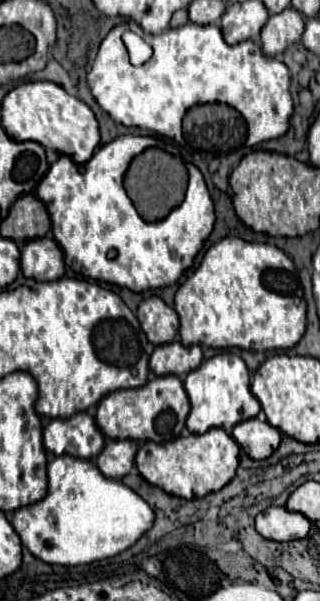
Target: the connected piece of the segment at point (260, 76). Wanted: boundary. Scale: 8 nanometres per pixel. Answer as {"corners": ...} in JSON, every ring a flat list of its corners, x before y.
{"corners":[[188,22,180,28,168,28,158,36,145,35,154,48,152,60,142,66,132,66,120,38,124,29,122,24,108,32,88,72,92,96,114,122,126,127,146,128,184,145,184,112,194,104,222,102,244,116,248,128,246,147,286,134,288,118,292,116,292,96,288,68,282,60,264,58,262,50,250,40,234,46,226,44,218,24,198,26]]}

